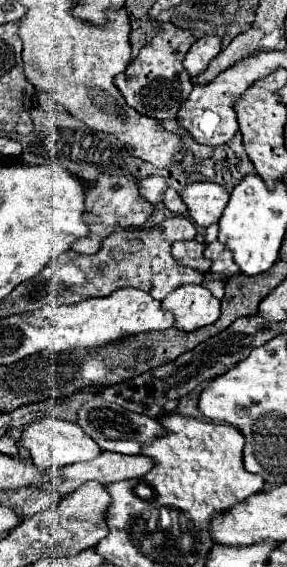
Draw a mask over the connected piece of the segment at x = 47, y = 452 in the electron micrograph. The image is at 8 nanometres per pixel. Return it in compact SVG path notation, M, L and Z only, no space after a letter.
M42 418L40 422L32 422L20 438L20 444L28 448L34 464L38 468L64 468L74 462L94 460L102 448L74 422L62 418Z

